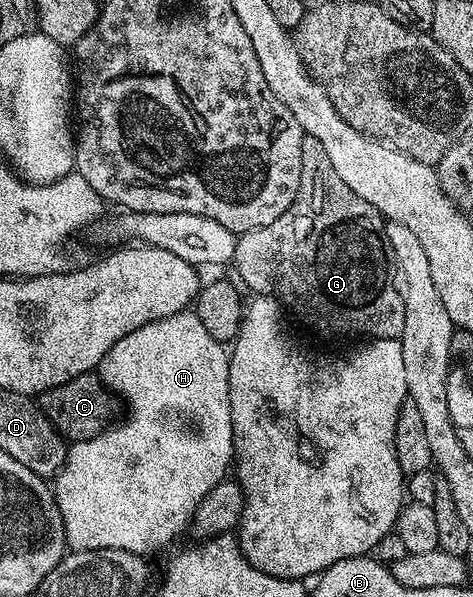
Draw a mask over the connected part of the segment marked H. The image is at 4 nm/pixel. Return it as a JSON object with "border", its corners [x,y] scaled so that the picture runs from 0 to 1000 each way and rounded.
{"border":[[[408,521],[374,523],[330,539],[313,539],[279,559],[254,566],[245,580],[220,593],[216,608],[207,611],[205,628],[216,631],[218,643],[235,658],[254,662],[266,668],[266,704],[252,702],[222,717],[209,730],[197,730],[190,737],[169,737],[150,742],[140,752],[140,772],[110,804],[114,839],[121,841],[131,858],[131,879],[140,889],[140,916],[152,925],[184,925],[186,921],[211,921],[214,918],[243,918],[264,925],[281,925],[285,931],[315,933],[315,925],[359,911],[385,889],[404,883],[410,856],[419,853],[419,843],[455,817],[465,806],[480,802],[484,787],[495,777],[495,722],[490,720],[490,693],[486,692],[486,605],[474,600],[474,583],[457,566],[436,561],[431,539]]]}

